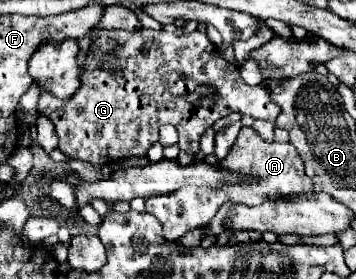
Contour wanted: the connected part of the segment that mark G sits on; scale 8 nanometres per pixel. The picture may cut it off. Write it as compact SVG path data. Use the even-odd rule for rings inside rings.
M141 28L133 34L133 40L132 46L118 42L112 54L90 52L82 84L70 102L62 102L48 92L40 94L40 114L54 124L60 138L58 148L68 158L104 166L106 160L144 156L158 142L158 130L164 124L178 128L180 148L198 154L202 134L218 118L232 112L276 122L280 106L270 98L268 88L264 84L246 86L238 68L220 56L204 32L176 36L163 29ZM178 74L186 74L186 80Z

